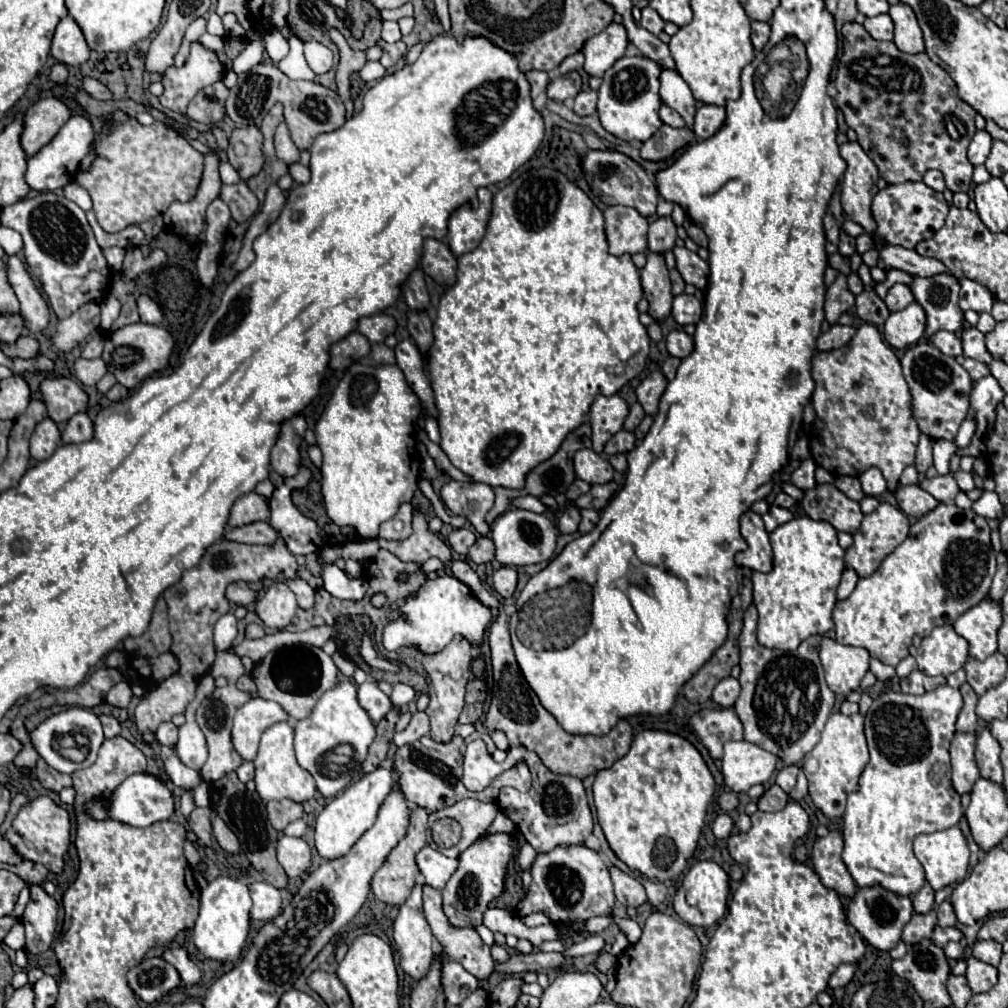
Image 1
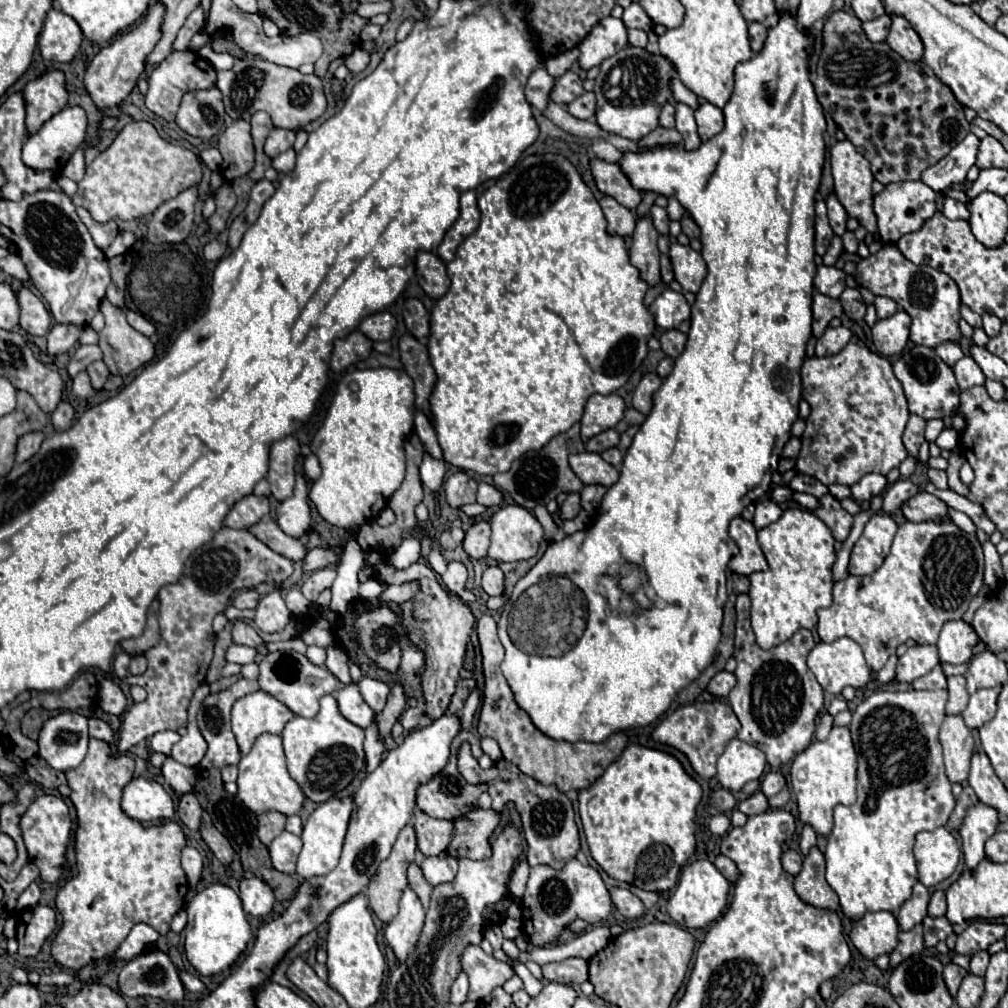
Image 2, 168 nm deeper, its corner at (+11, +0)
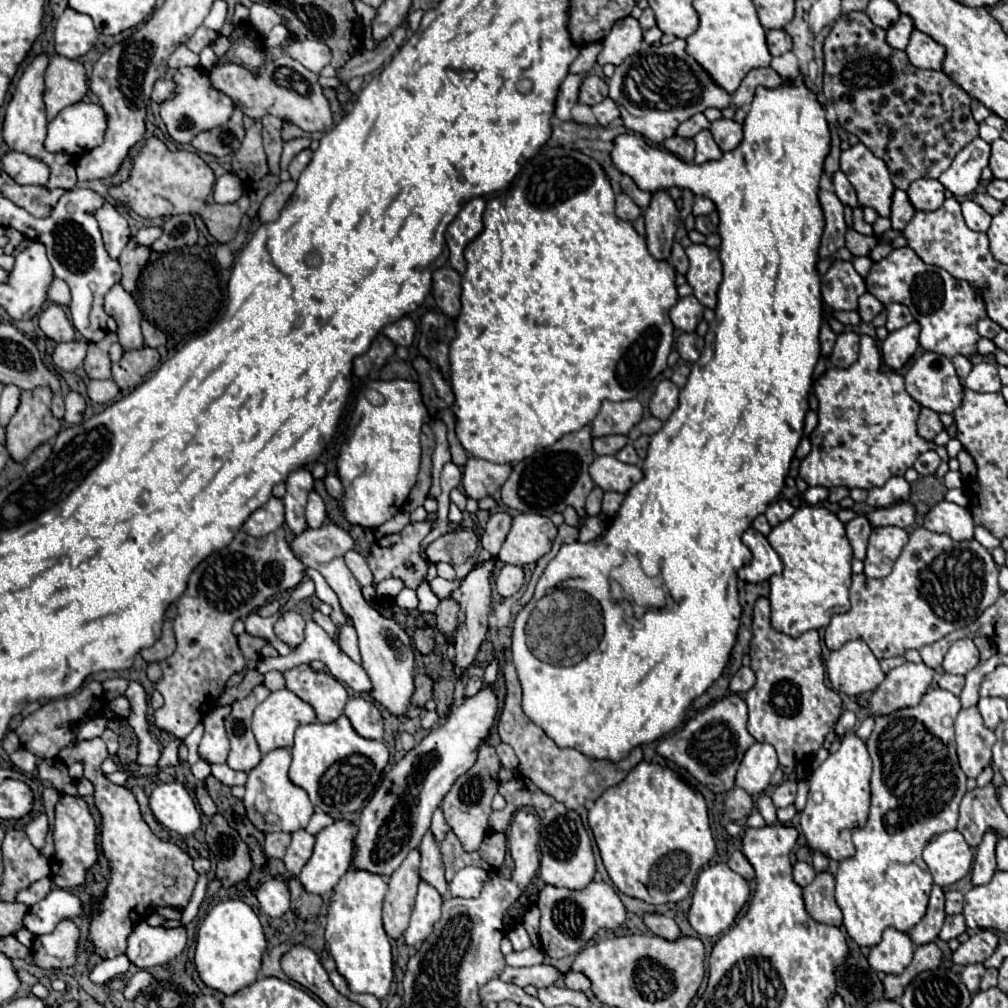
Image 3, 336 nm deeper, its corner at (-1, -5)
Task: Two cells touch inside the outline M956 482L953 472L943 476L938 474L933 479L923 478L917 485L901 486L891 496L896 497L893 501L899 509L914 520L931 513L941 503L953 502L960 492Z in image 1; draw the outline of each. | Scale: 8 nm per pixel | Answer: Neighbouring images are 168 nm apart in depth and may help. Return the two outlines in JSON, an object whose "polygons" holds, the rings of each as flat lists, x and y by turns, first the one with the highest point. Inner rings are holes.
{"polygons":[[[950,472,943,476,938,474,937,477,933,479,923,478,917,485,919,485,922,490,934,496,939,503,949,503,953,502,957,493,960,492,960,488,958,488,956,482,953,472]],[[919,485,901,486,896,492,892,492,891,496,896,497,896,500,893,499,894,503,912,520,931,513,941,505,934,496,922,490]]]}

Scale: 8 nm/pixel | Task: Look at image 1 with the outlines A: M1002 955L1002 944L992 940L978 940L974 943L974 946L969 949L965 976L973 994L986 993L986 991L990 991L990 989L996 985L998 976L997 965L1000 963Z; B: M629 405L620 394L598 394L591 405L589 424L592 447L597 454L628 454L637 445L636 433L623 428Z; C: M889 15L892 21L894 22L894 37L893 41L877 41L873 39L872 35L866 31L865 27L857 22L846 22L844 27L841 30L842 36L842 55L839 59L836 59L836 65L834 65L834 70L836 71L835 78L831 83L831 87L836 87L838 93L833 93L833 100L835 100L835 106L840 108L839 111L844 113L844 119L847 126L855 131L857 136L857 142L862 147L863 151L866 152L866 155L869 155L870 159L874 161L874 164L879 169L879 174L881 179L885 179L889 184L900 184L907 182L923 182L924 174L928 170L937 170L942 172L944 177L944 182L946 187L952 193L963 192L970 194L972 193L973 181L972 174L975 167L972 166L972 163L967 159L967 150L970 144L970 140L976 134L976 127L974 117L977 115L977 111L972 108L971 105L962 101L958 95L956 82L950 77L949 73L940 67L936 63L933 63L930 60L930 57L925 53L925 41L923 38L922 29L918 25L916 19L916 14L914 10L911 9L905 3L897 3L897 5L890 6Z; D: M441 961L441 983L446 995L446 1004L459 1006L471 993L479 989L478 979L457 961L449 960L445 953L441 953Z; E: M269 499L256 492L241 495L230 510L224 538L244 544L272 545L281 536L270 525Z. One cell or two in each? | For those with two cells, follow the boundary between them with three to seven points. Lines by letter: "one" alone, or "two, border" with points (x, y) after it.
A: two, border (969, 955), (987, 962), (996, 968)
B: two, border (622, 427), (605, 443), (602, 450), (603, 453)
C: two, border (893, 41), (904, 52), (924, 52)
D: one
E: two, border (268, 521), (259, 520), (228, 528)

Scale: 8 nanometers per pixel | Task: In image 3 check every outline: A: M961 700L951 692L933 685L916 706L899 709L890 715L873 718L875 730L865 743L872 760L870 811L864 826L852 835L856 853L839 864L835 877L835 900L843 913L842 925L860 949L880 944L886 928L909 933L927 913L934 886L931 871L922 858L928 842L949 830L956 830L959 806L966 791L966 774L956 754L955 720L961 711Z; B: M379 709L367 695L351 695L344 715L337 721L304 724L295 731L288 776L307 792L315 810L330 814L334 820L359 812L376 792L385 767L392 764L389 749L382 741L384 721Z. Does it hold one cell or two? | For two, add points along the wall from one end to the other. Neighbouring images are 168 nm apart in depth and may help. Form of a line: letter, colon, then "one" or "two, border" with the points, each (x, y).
A: one
B: two, border (343, 715), (360, 735), (368, 739), (378, 739), (381, 741)

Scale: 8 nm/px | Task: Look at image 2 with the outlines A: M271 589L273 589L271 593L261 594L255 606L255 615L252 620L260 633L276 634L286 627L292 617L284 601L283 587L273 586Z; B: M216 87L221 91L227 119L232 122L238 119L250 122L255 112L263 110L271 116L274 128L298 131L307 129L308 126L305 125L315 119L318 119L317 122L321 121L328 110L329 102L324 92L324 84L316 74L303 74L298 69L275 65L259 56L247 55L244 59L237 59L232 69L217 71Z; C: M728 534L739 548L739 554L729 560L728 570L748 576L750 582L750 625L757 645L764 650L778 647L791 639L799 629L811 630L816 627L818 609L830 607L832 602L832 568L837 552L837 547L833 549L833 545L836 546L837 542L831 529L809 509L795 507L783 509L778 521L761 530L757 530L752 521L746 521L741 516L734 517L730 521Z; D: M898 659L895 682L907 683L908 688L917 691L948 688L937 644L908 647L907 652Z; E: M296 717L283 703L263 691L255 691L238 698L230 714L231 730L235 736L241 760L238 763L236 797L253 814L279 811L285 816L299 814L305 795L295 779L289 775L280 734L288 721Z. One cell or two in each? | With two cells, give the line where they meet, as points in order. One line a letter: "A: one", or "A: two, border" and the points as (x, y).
A: one
B: one
C: two, border (758, 530), (757, 542), (764, 554), (767, 568), (764, 571), (753, 572), (748, 576)
D: two, border (940, 665), (935, 666), (927, 674), (915, 678), (908, 684)
E: two, border (279, 734), (263, 732), (242, 756)

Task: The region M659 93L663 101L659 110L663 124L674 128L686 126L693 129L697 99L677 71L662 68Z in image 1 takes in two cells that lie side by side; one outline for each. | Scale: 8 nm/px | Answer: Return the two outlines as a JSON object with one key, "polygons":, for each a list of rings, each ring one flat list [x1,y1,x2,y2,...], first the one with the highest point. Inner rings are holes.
{"polygons":[[[662,68,659,93,663,104,678,112,684,119,685,126,693,129,697,99,694,98,690,87,677,71]],[[661,105,659,116,661,121,663,121,663,124,670,125,670,127,685,127,685,122,684,119,682,119,682,116,678,114,678,112,674,111,674,109,668,107,668,105]]]}

